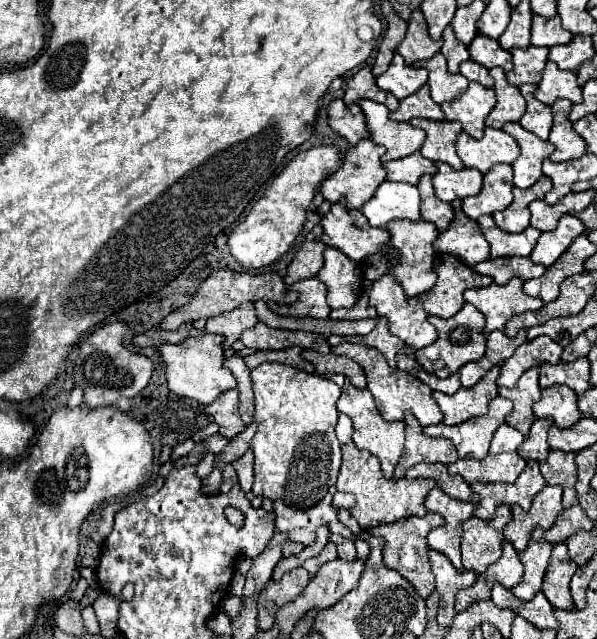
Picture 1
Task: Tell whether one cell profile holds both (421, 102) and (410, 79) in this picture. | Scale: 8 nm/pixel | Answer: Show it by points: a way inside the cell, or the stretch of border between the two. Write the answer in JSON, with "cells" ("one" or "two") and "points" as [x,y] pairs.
{"cells":"two","points":[[399,101],[402,101],[404,98],[407,98],[408,96],[411,96],[412,94],[414,94],[414,92],[417,92],[424,84],[427,83]]}

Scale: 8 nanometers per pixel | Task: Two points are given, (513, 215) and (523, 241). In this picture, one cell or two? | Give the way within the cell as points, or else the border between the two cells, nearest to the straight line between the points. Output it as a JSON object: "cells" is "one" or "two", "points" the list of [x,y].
{"cells":"two","points":[[493,215],[495,223],[506,232],[523,232],[526,228],[528,228],[528,226],[530,226]]}

